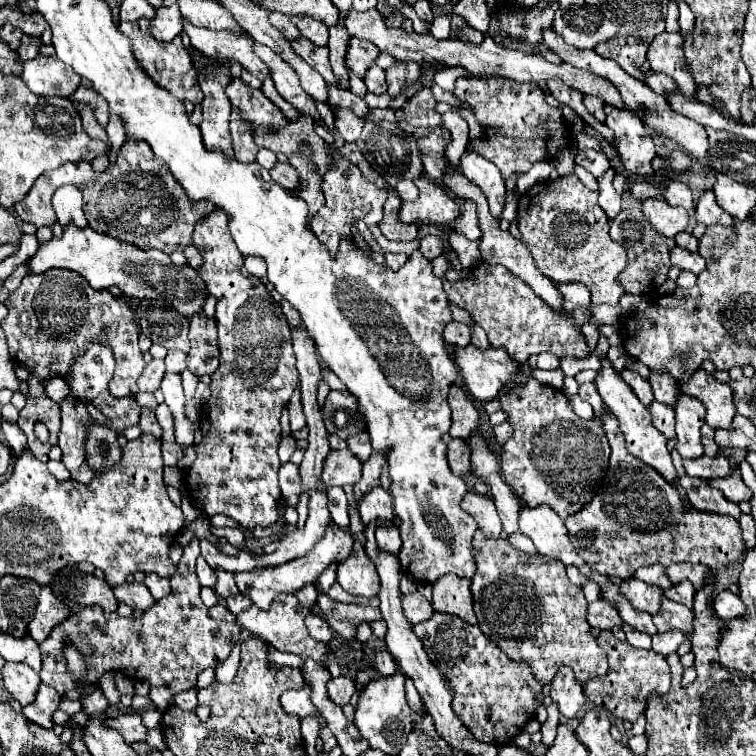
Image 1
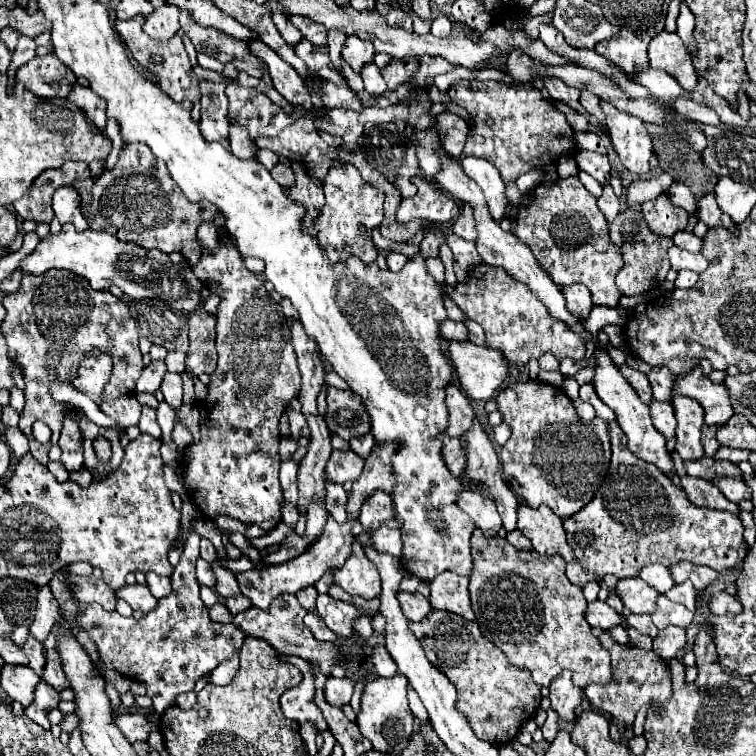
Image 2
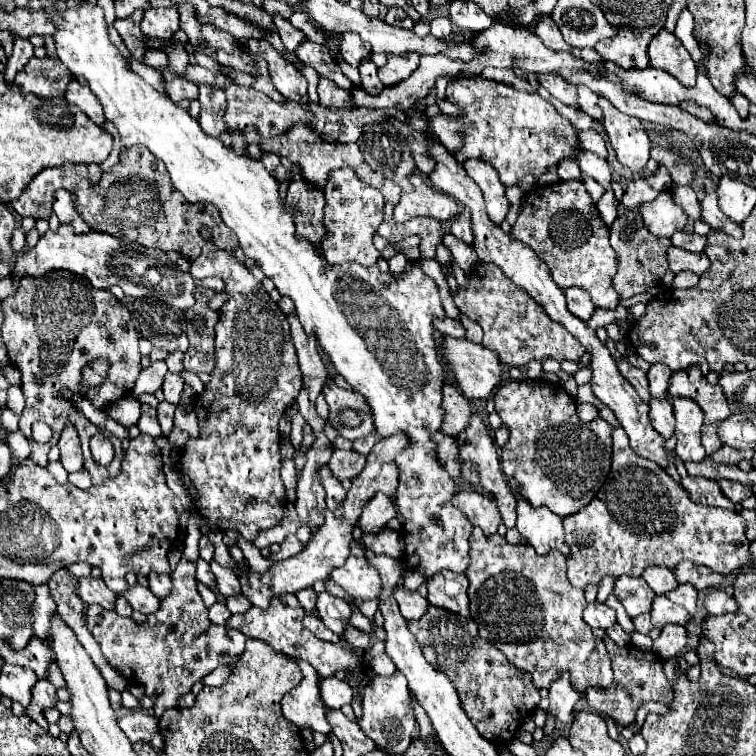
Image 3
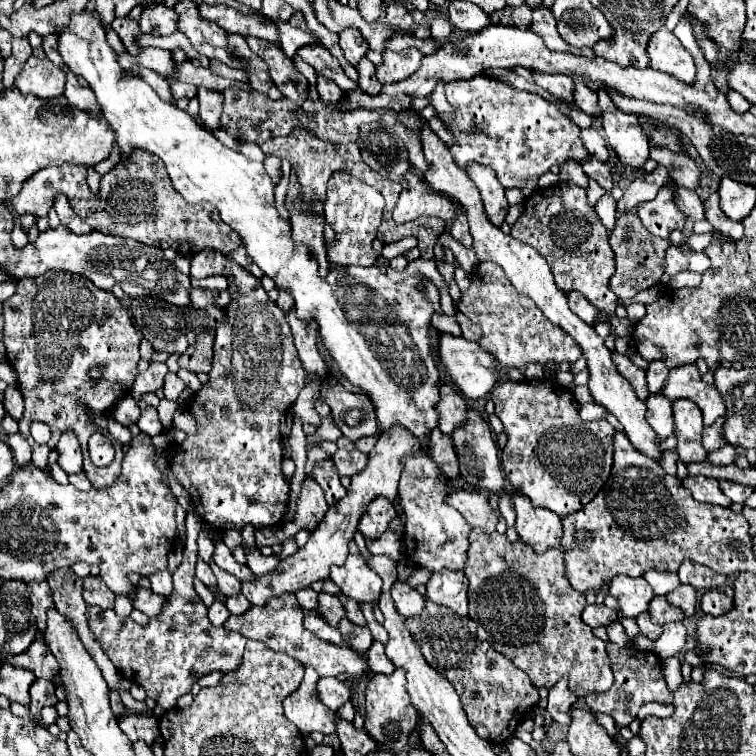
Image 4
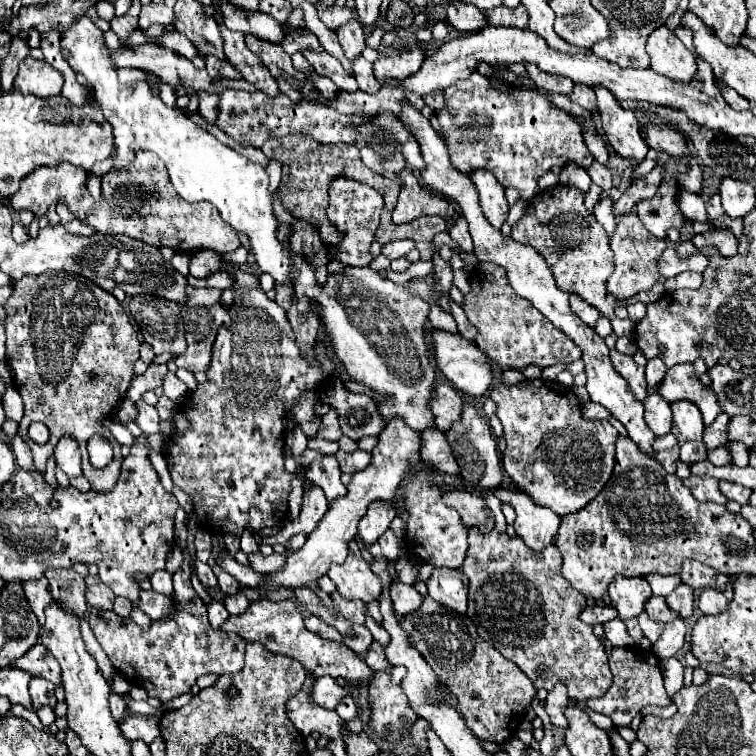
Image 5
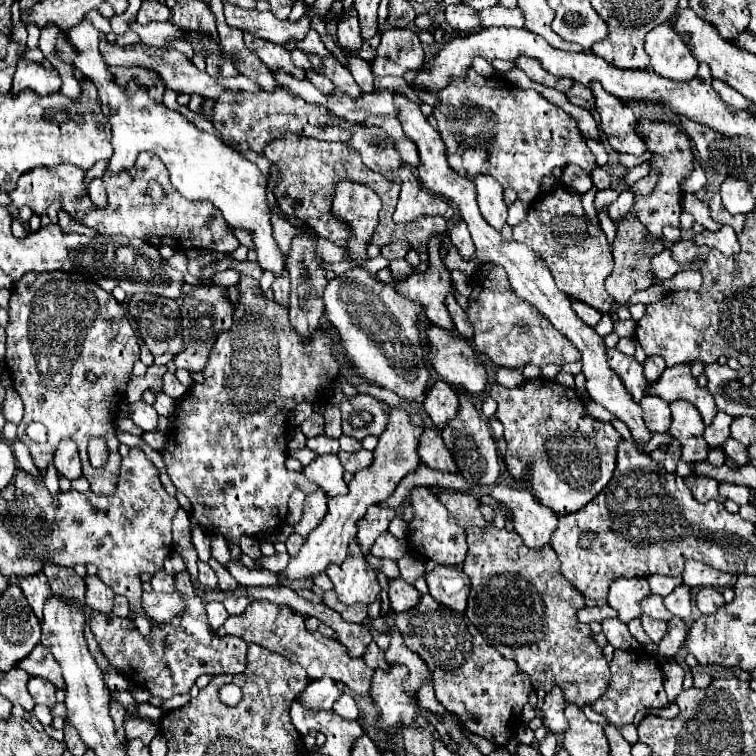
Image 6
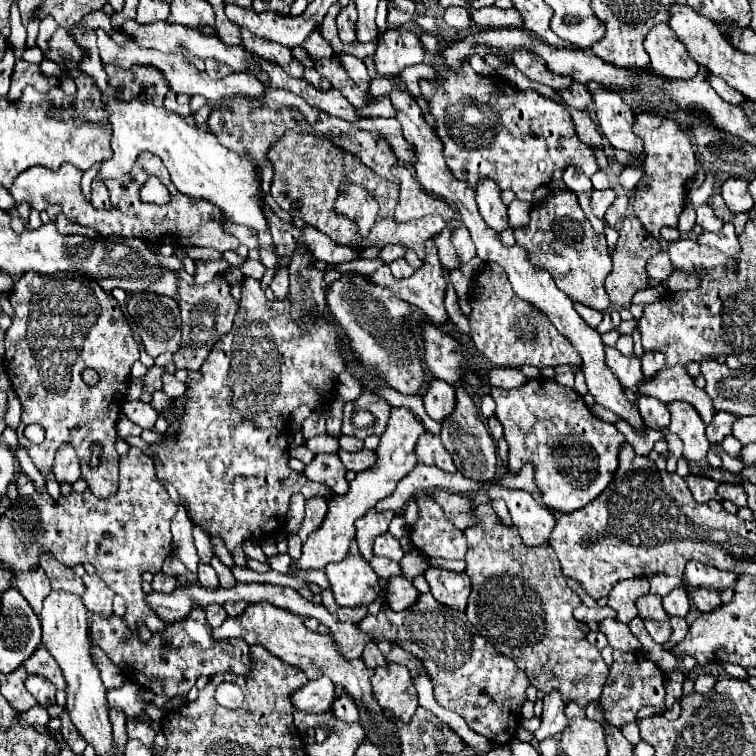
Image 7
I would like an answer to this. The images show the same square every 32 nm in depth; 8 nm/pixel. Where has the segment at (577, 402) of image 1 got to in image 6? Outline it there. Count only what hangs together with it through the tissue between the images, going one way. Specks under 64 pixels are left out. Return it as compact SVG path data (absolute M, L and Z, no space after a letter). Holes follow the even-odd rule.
M586 402L586 414L588 414L590 418L596 418L596 420L606 420L606 422L614 420L612 412L604 410L600 404L594 404L594 402Z

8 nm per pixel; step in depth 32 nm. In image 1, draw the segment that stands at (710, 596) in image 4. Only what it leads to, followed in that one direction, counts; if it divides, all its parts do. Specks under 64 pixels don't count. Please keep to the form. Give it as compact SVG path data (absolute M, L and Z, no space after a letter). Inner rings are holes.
M724 590L714 598L714 610L718 612L720 618L726 618L726 620L740 618L746 614L746 606L740 600L740 596L732 594L730 590Z

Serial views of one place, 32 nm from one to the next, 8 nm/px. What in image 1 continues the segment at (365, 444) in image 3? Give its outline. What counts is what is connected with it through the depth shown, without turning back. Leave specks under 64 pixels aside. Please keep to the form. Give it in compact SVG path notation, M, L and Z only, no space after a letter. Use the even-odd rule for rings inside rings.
M366 432L348 438L346 444L348 444L348 450L350 450L360 462L366 462L366 460L368 460L368 456L370 456L370 442L366 440Z

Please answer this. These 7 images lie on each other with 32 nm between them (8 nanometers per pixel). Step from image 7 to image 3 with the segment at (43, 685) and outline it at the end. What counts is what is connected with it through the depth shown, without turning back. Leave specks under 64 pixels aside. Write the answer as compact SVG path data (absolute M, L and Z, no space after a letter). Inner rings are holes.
M38 680L36 686L32 688L32 702L30 702L30 706L26 708L26 714L28 714L36 724L40 724L42 728L48 728L48 722L46 722L42 710L54 708L56 702L58 702L56 688L54 688L48 680Z

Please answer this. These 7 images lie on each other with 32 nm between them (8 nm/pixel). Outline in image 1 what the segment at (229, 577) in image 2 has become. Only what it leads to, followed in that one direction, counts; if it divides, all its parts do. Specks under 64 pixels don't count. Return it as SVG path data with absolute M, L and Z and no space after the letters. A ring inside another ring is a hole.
M216 570L218 574L218 582L214 586L214 592L220 596L220 598L228 598L228 596L234 596L238 594L238 586L234 584L234 576L230 572L224 572L224 570Z

